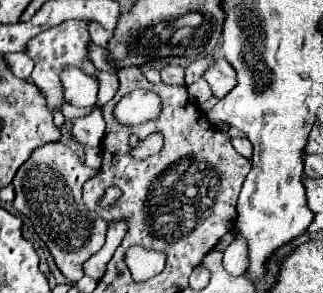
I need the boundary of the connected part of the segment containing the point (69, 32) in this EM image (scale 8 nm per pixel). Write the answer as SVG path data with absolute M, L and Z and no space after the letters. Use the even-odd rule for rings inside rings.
M65 20L63 24L53 26L37 34L35 38L31 38L27 42L27 56L35 62L35 70L31 74L33 82L43 90L45 98L47 98L47 108L51 112L61 112L63 104L65 104L65 96L63 96L63 82L59 78L61 70L63 68L69 68L69 66L75 66L75 68L81 68L89 78L97 80L97 68L91 64L91 58L89 58L89 42L91 42L91 36L89 36L89 24L85 20Z

